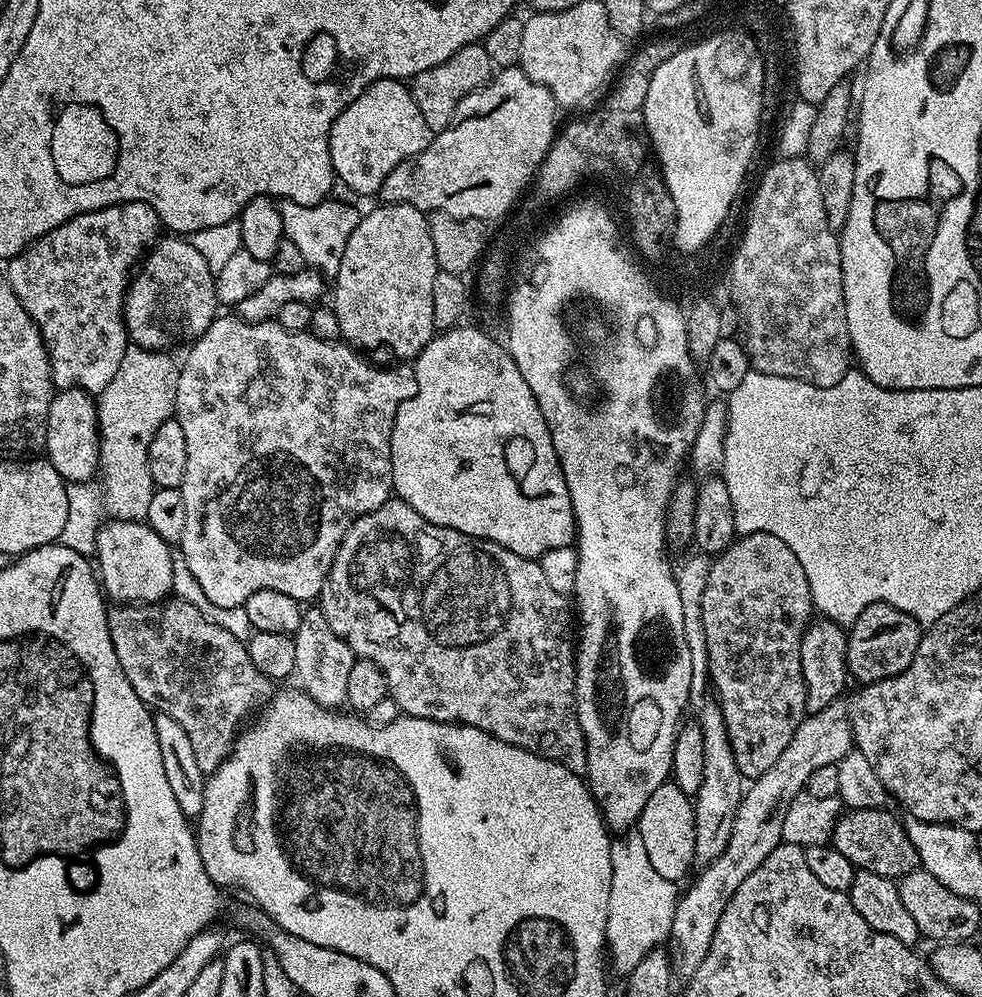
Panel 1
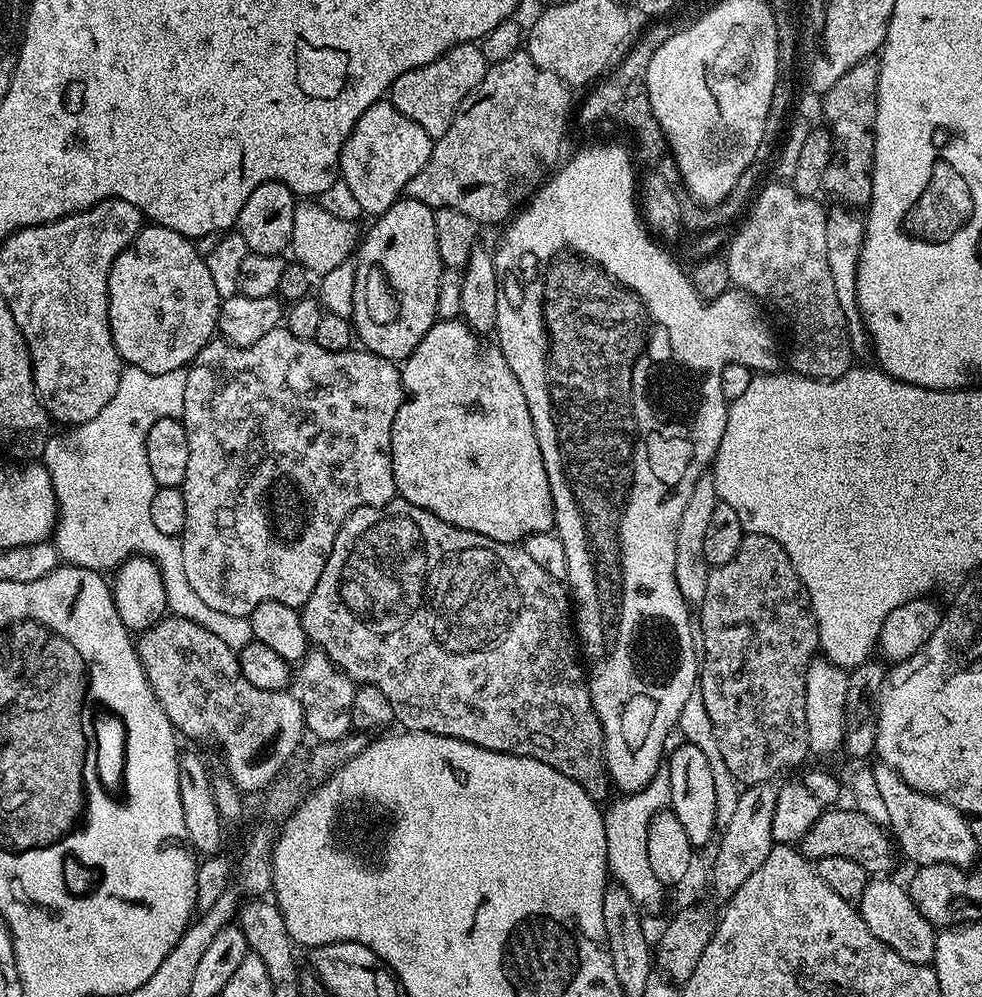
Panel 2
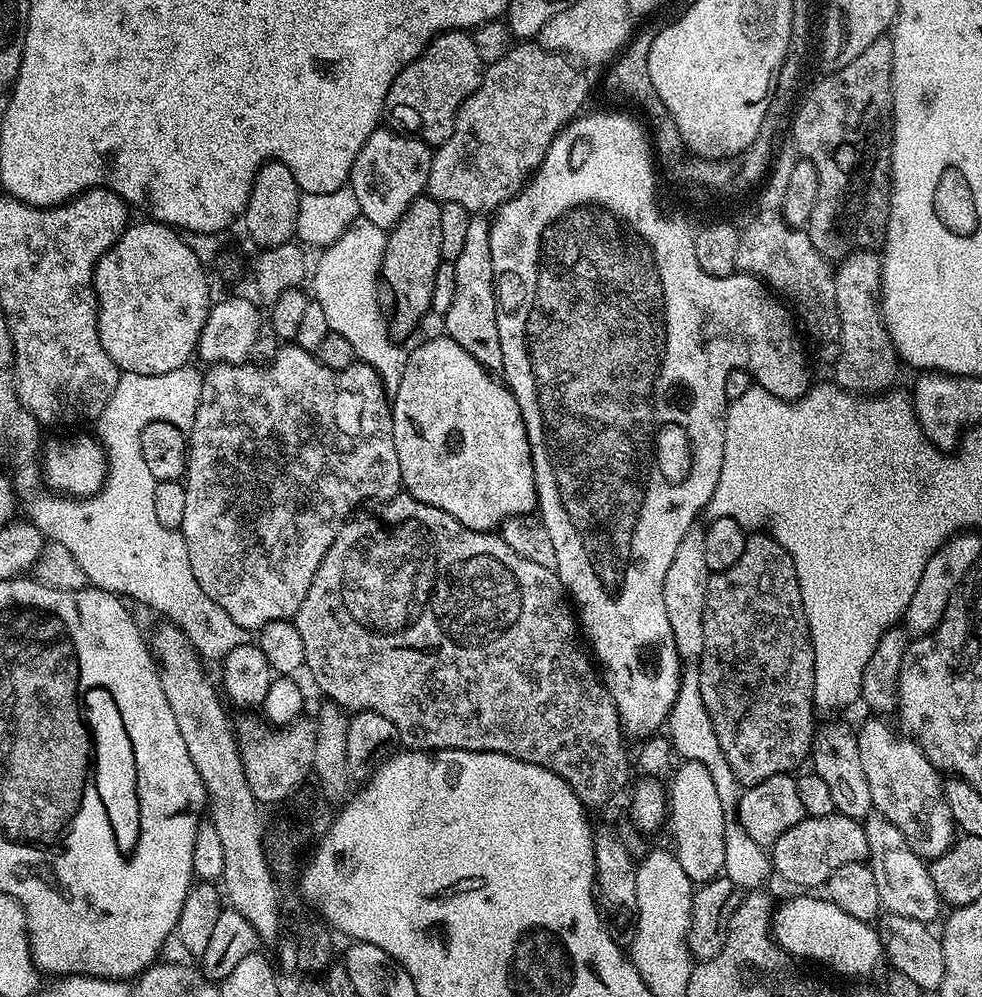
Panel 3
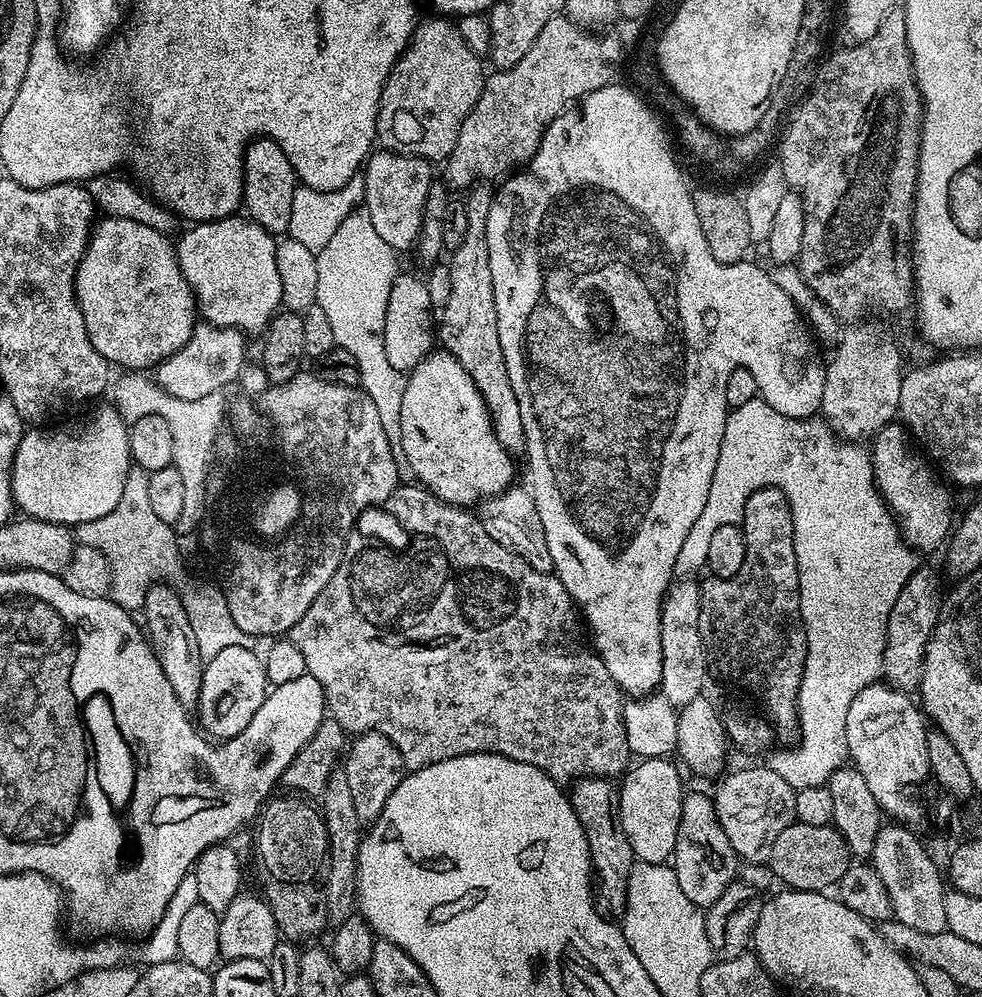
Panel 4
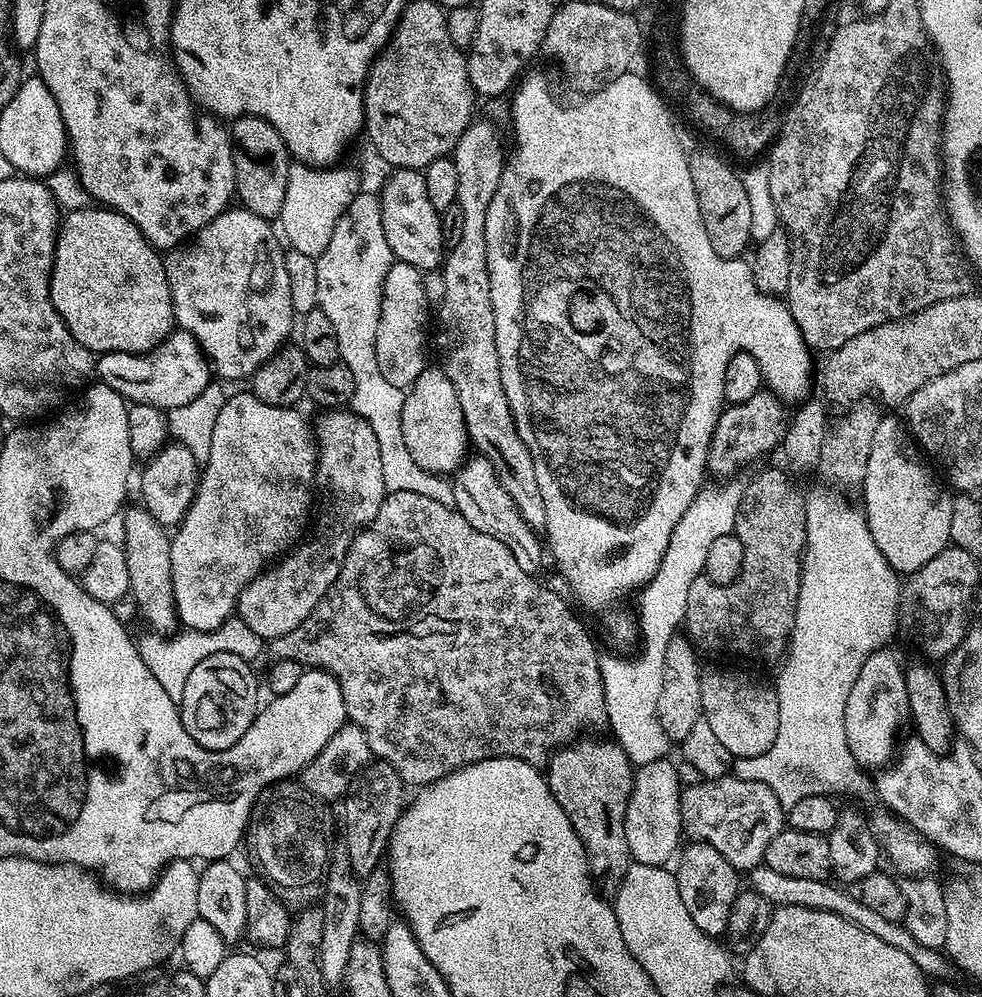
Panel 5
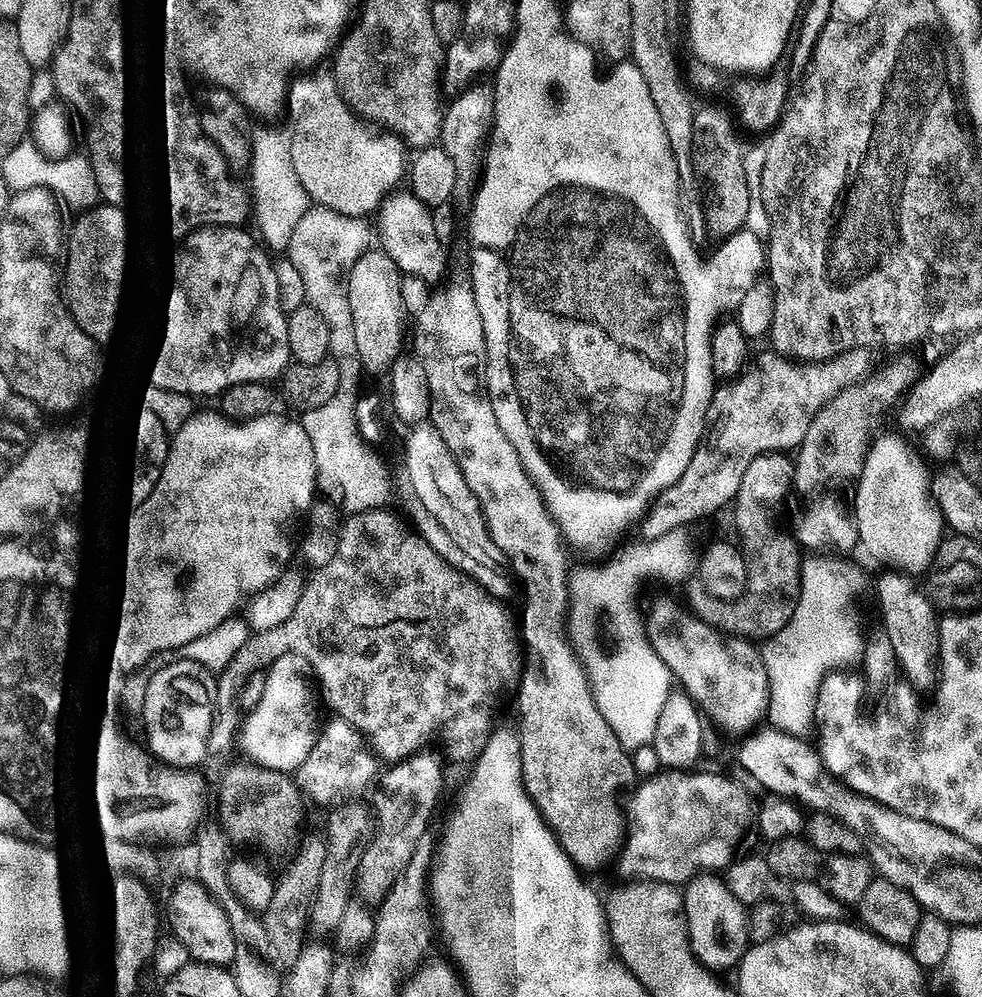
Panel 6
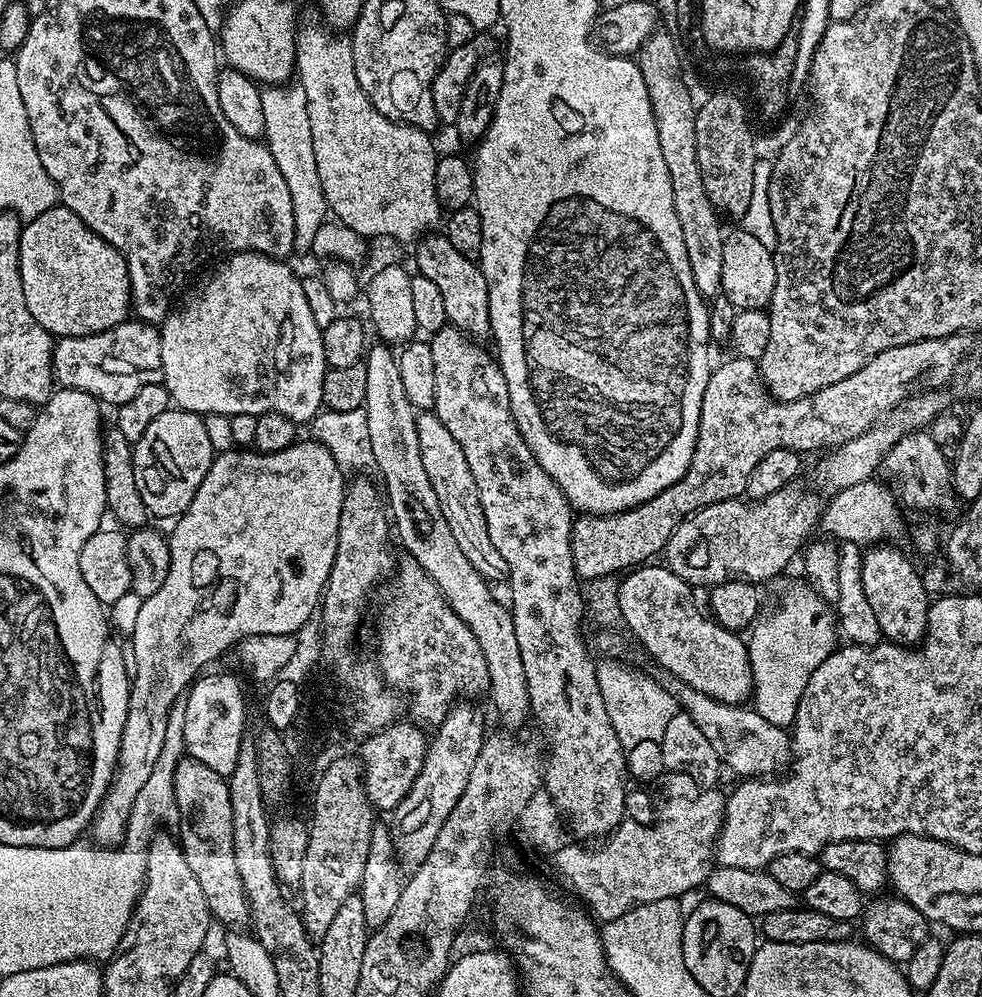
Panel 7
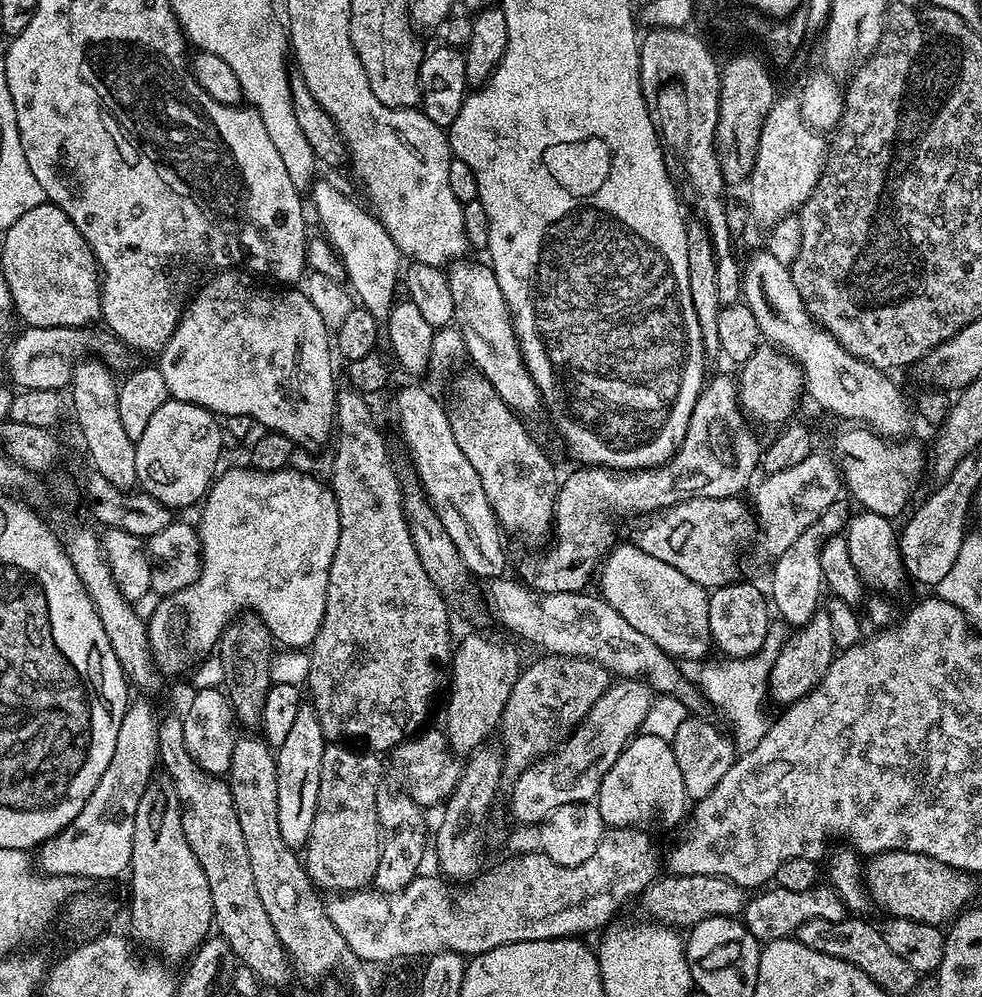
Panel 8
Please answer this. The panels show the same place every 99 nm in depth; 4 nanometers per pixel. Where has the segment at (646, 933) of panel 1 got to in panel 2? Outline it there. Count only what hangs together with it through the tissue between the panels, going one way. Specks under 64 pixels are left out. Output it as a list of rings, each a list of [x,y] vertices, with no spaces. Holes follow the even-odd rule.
[[[662,762],[654,778],[642,790],[621,795],[609,809],[604,812],[606,826],[606,858],[608,870],[615,883],[621,884],[636,903],[637,909],[656,908],[664,900],[666,888],[654,876],[650,866],[647,850],[647,831],[656,813],[671,803],[670,770],[666,762]]]

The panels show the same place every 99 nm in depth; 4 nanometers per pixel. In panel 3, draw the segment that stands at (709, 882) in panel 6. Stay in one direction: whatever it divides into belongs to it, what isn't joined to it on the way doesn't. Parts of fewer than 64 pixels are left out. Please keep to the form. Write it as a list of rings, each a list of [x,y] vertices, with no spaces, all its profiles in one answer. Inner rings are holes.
[[[684,760],[675,765],[671,776],[672,790],[670,786],[670,795],[666,800],[666,824],[672,827],[671,847],[682,864],[682,870],[693,882],[714,880],[724,871],[726,844],[723,842],[725,819],[722,805],[718,802],[710,771],[702,762]]]

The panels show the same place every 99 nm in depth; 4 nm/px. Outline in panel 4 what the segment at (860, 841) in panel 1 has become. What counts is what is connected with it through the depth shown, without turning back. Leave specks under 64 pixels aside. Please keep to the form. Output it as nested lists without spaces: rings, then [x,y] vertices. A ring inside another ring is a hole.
[[[792,823],[774,838],[774,846],[768,855],[767,866],[781,885],[798,892],[824,892],[840,883],[854,857],[849,852],[842,834],[832,824],[806,826]]]

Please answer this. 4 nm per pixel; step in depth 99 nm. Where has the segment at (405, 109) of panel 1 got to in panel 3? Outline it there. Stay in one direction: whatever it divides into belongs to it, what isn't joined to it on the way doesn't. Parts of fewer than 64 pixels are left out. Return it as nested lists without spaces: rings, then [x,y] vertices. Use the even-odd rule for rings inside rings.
[[[378,126],[372,131],[370,138],[366,138],[366,146],[358,150],[348,184],[358,200],[361,217],[374,222],[374,226],[391,230],[400,221],[402,214],[406,214],[410,202],[425,195],[433,149],[411,134],[384,127]]]

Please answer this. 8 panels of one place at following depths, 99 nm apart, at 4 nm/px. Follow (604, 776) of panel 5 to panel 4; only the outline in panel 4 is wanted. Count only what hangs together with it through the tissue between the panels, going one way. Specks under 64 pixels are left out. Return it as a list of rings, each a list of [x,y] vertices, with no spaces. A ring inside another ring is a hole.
[[[586,778],[575,781],[570,788],[572,809],[574,814],[578,814],[578,822],[582,822],[582,830],[586,834],[592,870],[595,879],[600,879],[594,884],[596,911],[605,918],[623,917],[626,886],[630,882],[630,870],[634,863],[630,842],[622,830],[622,820],[619,817],[619,796],[617,785],[611,780]]]

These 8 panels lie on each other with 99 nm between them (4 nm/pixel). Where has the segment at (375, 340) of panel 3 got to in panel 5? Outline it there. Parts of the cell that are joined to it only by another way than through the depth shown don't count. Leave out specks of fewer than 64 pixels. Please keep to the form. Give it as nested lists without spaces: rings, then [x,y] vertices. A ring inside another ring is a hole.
[[[361,190],[334,227],[333,237],[325,252],[315,257],[318,304],[338,333],[340,363],[348,367],[350,374],[354,374],[351,411],[370,422],[370,428],[377,435],[385,489],[425,494],[436,502],[452,506],[456,503],[453,483],[439,473],[422,470],[408,458],[402,434],[402,406],[406,392],[386,382],[385,375],[378,368],[375,339],[378,335],[379,312],[382,310],[383,282],[393,261],[390,242],[386,242],[386,234],[382,230],[379,195],[375,191]]]

